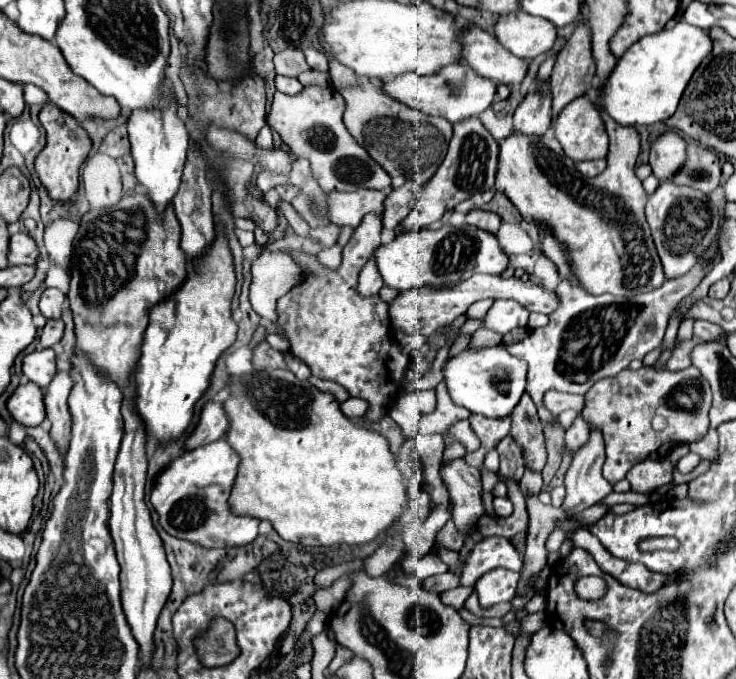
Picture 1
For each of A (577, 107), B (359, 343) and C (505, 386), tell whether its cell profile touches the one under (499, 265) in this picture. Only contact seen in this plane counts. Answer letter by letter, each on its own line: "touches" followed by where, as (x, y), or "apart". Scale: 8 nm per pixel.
A: apart
B: touches (376, 249)
C: apart

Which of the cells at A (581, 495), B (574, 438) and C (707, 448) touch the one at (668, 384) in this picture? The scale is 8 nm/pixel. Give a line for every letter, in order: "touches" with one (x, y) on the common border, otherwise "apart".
A: touches (605, 455)
B: touches (585, 421)
C: touches (700, 439)

